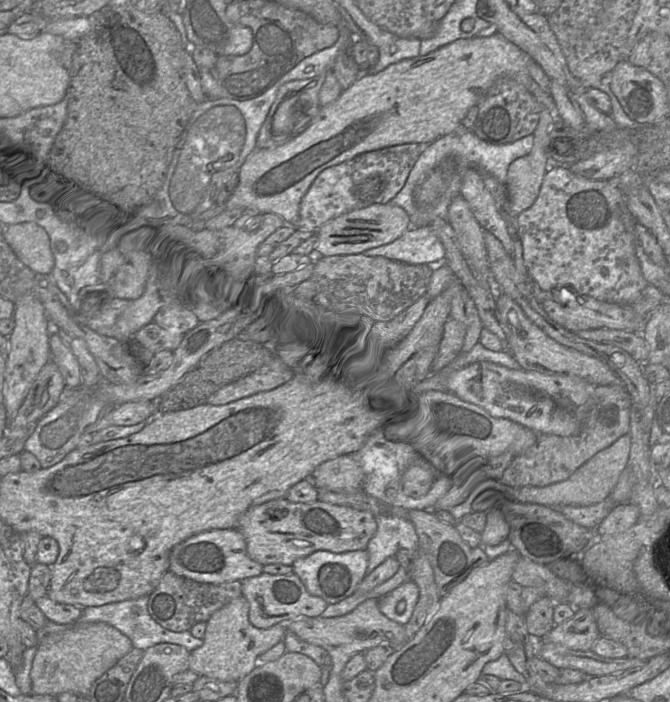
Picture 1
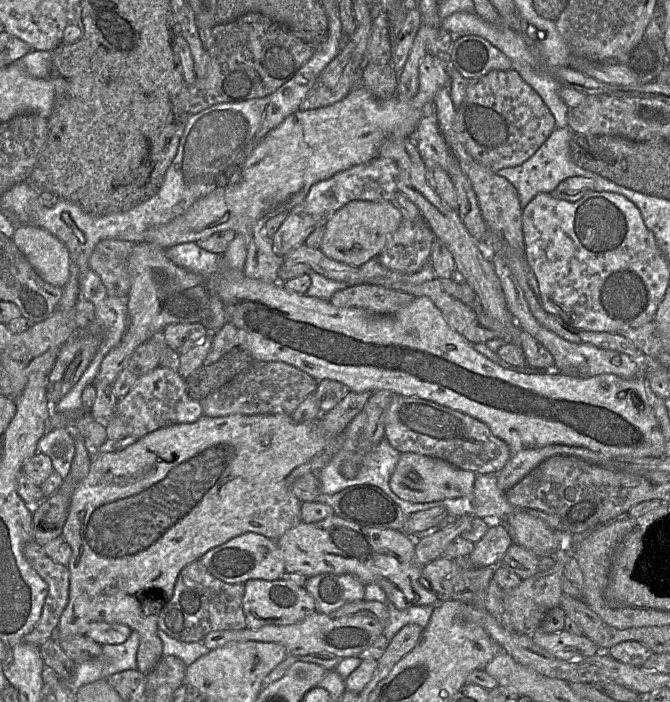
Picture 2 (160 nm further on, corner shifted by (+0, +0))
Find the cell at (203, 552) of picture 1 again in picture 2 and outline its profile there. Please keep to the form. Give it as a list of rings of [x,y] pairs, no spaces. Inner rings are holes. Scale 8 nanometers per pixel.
[[[253,532],[241,534],[210,549],[199,561],[214,577],[229,584],[244,584],[252,579],[279,580],[286,572],[277,541]]]

